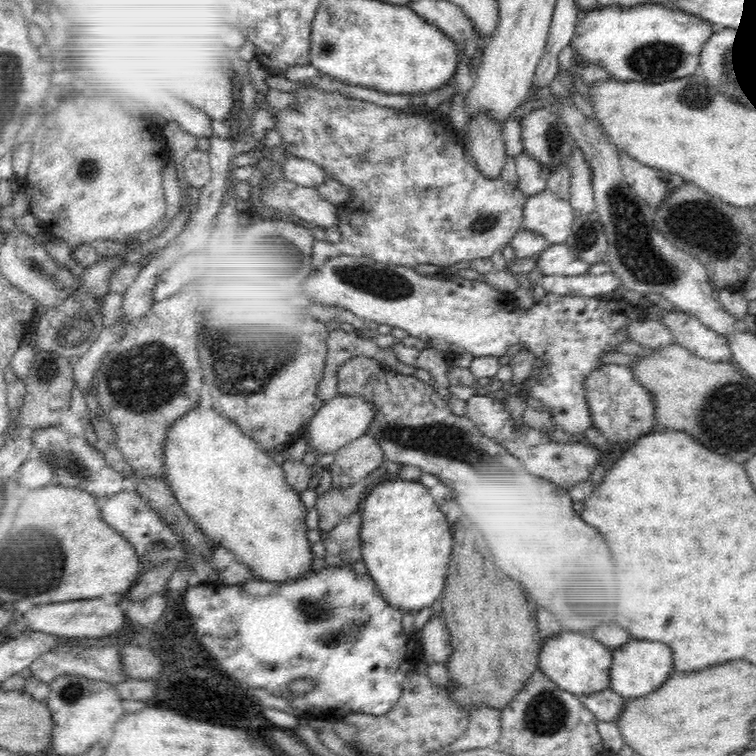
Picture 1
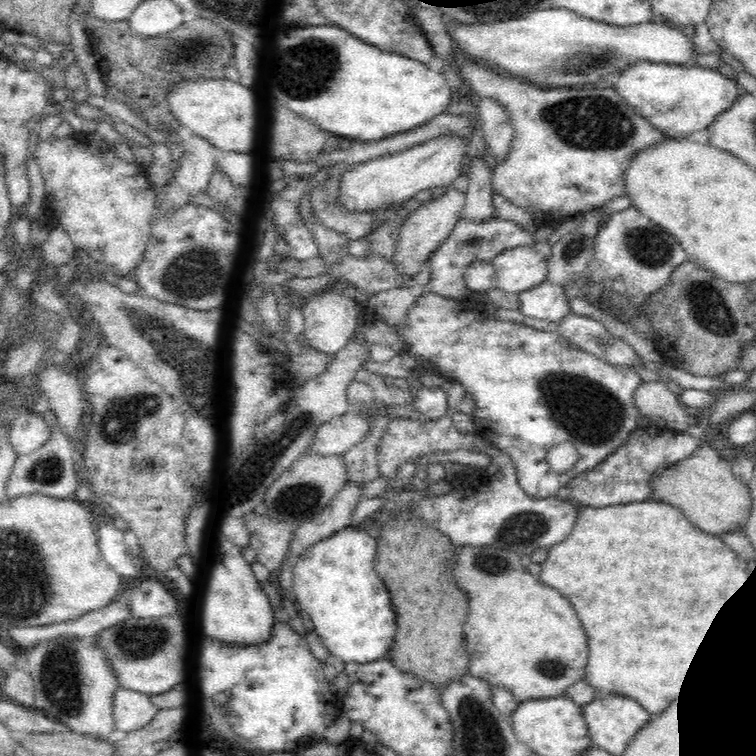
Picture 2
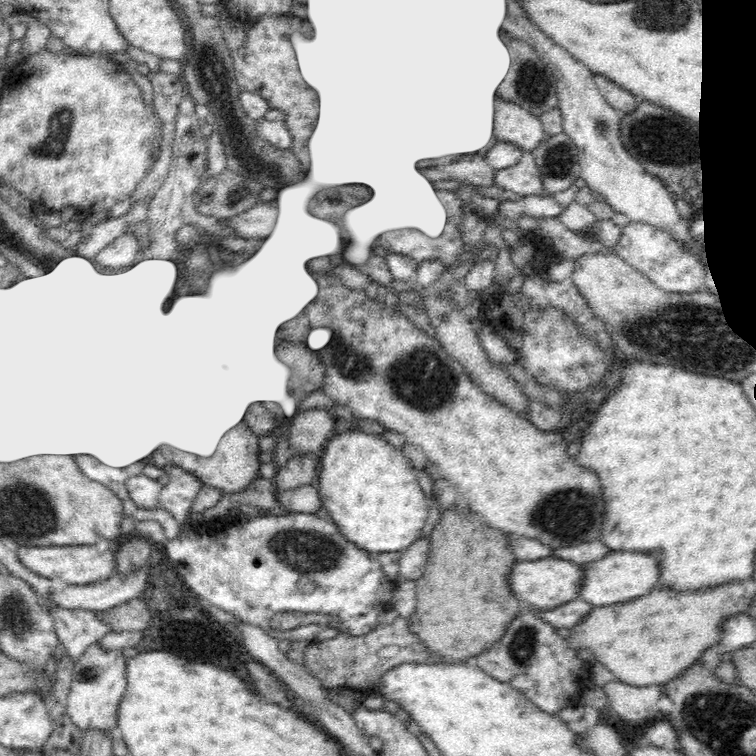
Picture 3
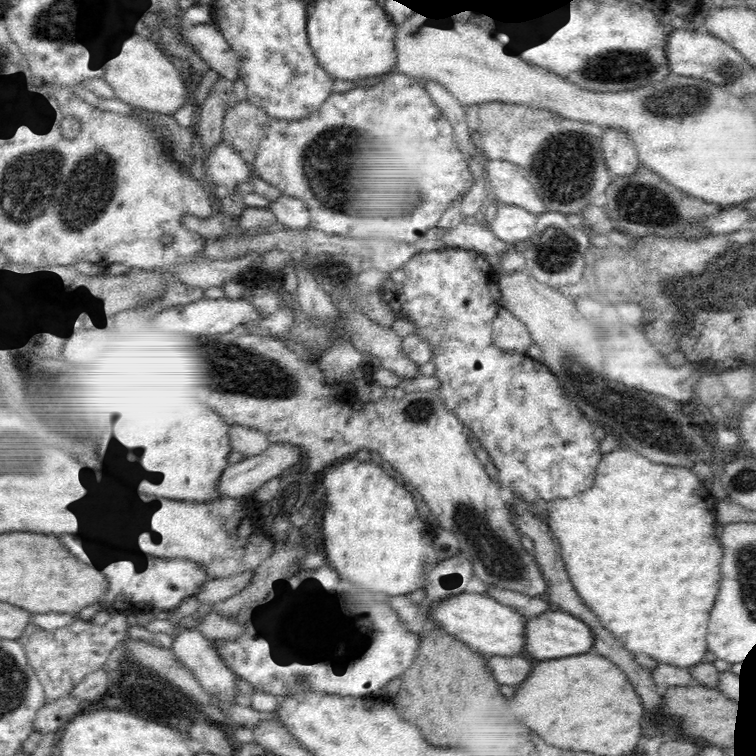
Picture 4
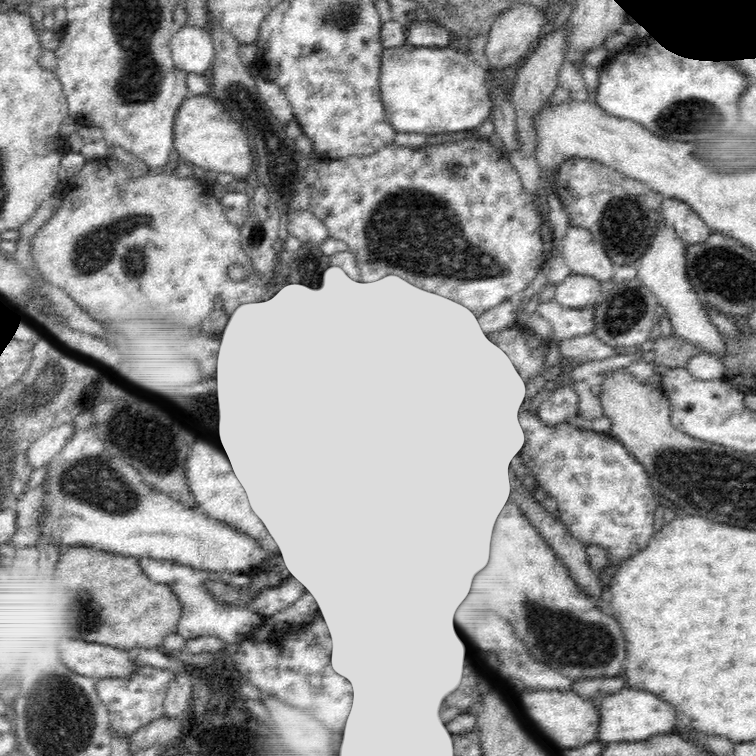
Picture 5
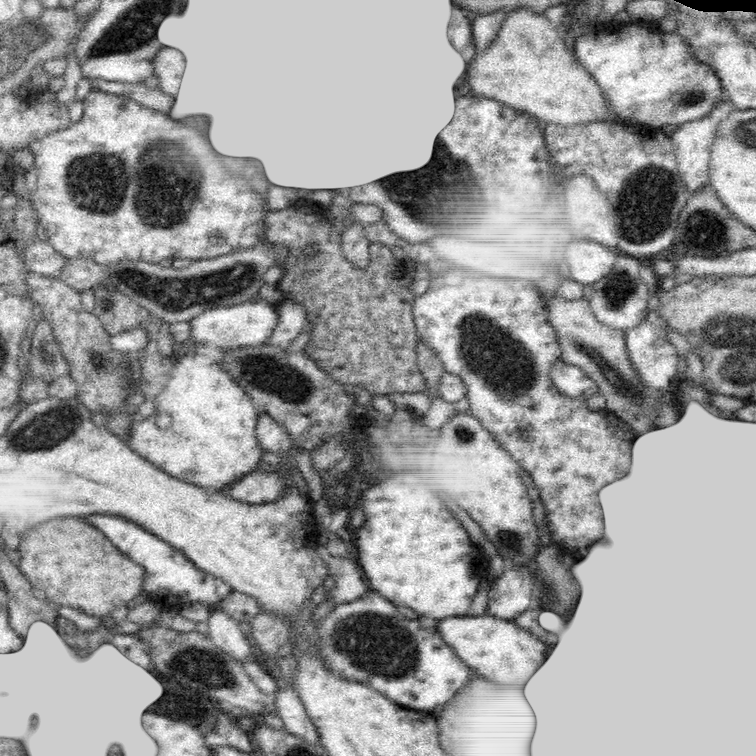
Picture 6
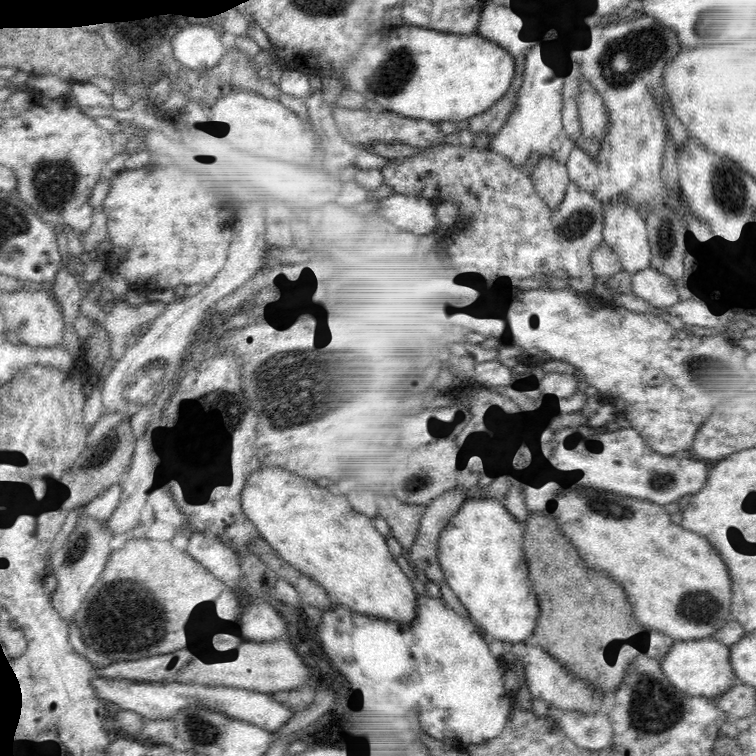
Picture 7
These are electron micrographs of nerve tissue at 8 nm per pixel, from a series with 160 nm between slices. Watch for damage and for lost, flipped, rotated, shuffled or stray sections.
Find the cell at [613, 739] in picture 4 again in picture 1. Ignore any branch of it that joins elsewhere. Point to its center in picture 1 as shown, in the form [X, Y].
[694, 720]

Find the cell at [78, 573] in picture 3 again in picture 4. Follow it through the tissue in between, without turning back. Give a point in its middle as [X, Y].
[4, 622]

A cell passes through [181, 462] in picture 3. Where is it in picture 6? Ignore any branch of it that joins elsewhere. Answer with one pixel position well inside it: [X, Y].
[212, 442]

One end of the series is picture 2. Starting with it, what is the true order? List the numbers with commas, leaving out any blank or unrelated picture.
2, 7, 1, 3, 5, 4, 6

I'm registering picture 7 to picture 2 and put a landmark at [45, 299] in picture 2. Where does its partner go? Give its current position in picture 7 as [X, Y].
[129, 331]

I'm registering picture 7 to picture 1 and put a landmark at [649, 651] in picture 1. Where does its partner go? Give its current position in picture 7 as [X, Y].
[753, 636]

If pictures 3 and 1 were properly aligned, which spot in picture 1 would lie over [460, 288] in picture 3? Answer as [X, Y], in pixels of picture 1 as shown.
[476, 371]

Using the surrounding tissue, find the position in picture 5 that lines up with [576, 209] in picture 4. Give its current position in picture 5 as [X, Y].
[642, 271]

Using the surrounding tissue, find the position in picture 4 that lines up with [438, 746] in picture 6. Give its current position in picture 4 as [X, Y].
[401, 725]

